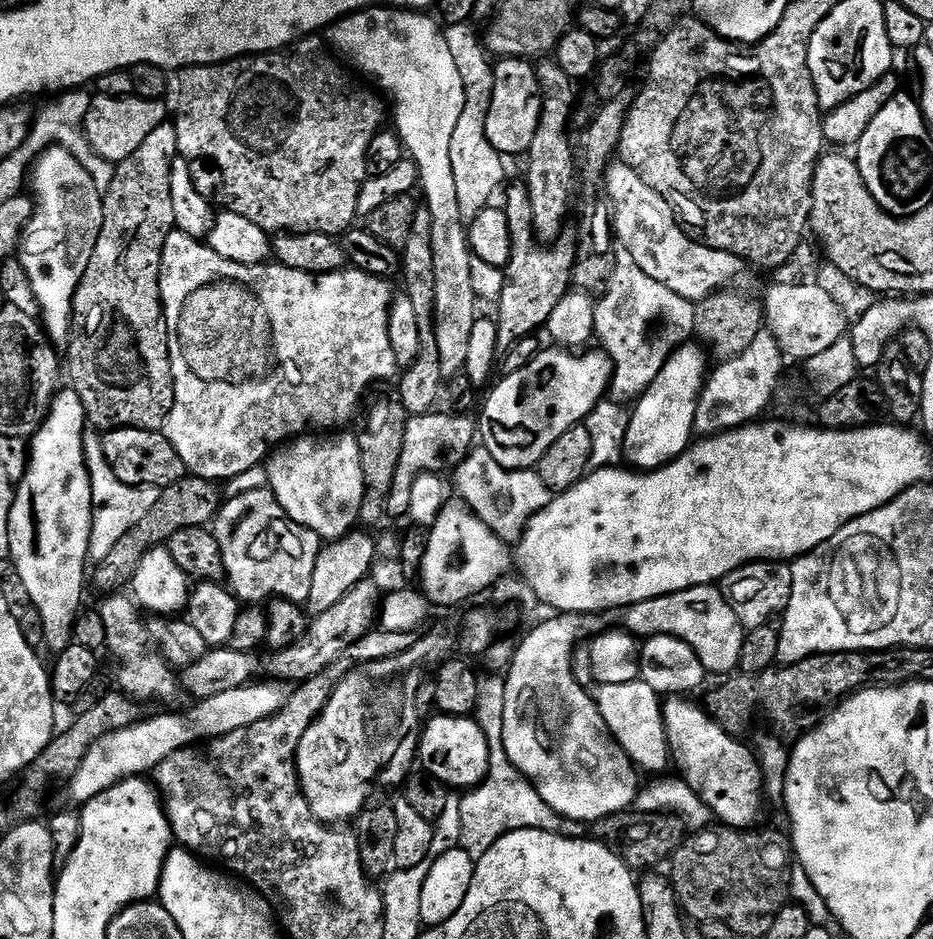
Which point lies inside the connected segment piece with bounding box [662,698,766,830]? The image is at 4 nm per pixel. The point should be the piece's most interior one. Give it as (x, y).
(726, 776)

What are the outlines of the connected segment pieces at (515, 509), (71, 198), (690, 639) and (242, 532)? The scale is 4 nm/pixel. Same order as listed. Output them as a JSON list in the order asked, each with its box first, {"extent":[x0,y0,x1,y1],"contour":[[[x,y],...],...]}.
[{"extent":[459,446,553,525],"contour":[[[483,446],[473,447],[468,457],[460,463],[459,499],[476,515],[483,524],[527,525],[552,501],[553,492],[542,482],[539,471],[523,468],[503,468],[490,454],[490,450]]]},{"extent":[18,146,104,345],"contour":[[[57,146],[46,149],[36,160],[30,172],[30,188],[31,184],[34,211],[31,222],[22,230],[18,259],[30,274],[34,294],[38,294],[39,319],[48,339],[67,345],[74,332],[74,294],[102,234],[104,192],[70,150]]]},{"extent":[623,584,746,673],"contour":[[[703,584],[697,588],[687,588],[631,604],[629,608],[623,609],[624,624],[639,638],[673,636],[686,642],[694,654],[698,654],[705,673],[735,673],[740,663],[746,630],[738,622],[738,614],[734,614],[727,595],[718,589],[719,587]]]},{"extent":[214,486,322,606],"contour":[[[252,486],[240,497],[223,501],[214,519],[214,531],[222,550],[226,584],[245,605],[263,605],[279,598],[304,606],[310,598],[314,562],[318,562],[322,541],[317,532],[294,522],[276,496],[267,487]]]}]

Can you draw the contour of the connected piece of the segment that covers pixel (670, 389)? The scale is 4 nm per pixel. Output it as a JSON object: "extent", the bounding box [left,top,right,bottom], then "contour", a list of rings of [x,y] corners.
{"extent":[623,342,710,470],"contour":[[[684,342],[680,349],[673,351],[662,366],[661,373],[652,385],[635,401],[629,418],[629,429],[626,430],[623,459],[636,470],[655,470],[662,468],[672,460],[687,452],[694,440],[696,427],[696,411],[700,402],[700,394],[704,391],[706,377],[710,372],[709,357],[705,349],[696,342]]]}

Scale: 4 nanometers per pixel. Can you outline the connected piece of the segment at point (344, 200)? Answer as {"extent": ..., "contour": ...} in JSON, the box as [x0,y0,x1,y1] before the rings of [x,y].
{"extent":[174,34,386,237],"contour":[[[313,34],[297,40],[294,44],[289,44],[286,48],[281,48],[279,52],[237,56],[235,60],[225,60],[223,64],[201,64],[195,68],[185,68],[182,72],[184,81],[180,84],[180,109],[174,112],[174,123],[178,134],[177,153],[189,161],[205,159],[218,162],[218,166],[222,166],[222,174],[226,178],[227,199],[229,201],[232,199],[231,211],[242,214],[242,218],[250,218],[250,222],[254,222],[269,234],[321,232],[327,236],[339,237],[349,231],[355,225],[352,223],[357,223],[358,196],[365,180],[369,177],[366,150],[370,146],[374,134],[385,127],[384,112],[386,116],[386,108],[385,105],[384,108],[380,105],[381,97],[371,87],[363,88],[355,80],[357,77],[347,67],[344,69],[339,64],[341,61],[333,55],[325,41],[324,45],[319,40],[320,38],[319,35]]]}

